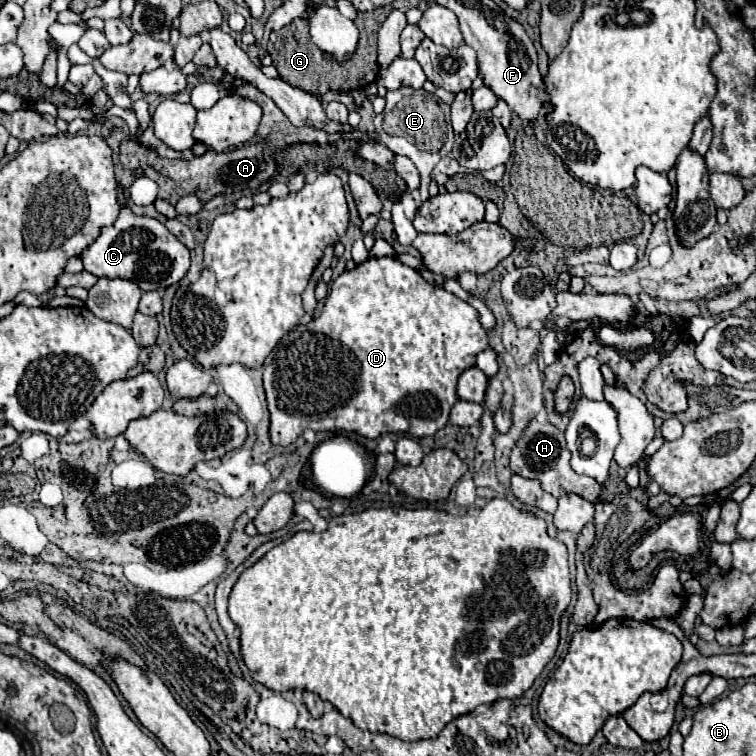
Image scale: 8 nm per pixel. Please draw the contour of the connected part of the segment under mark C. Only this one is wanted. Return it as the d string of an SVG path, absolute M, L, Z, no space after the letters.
M117 185L117 197L121 201L121 213L113 227L105 227L97 241L81 253L85 271L97 277L123 277L135 281L141 291L165 291L173 283L181 281L189 271L189 249L167 231L163 223L151 217L139 217L125 205L123 187Z

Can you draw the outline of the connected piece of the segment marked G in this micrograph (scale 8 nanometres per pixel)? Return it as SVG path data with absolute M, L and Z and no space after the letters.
M386 5L375 9L373 13L357 13L357 27L361 31L361 43L353 55L351 61L347 63L333 63L325 53L321 53L311 37L309 37L309 27L305 21L293 21L281 31L272 31L267 44L267 52L273 60L273 65L279 71L281 79L301 87L309 93L315 93L317 97L323 95L329 89L361 89L373 83L379 75L379 65L377 65L377 41L375 41L375 27L385 21L392 6Z

